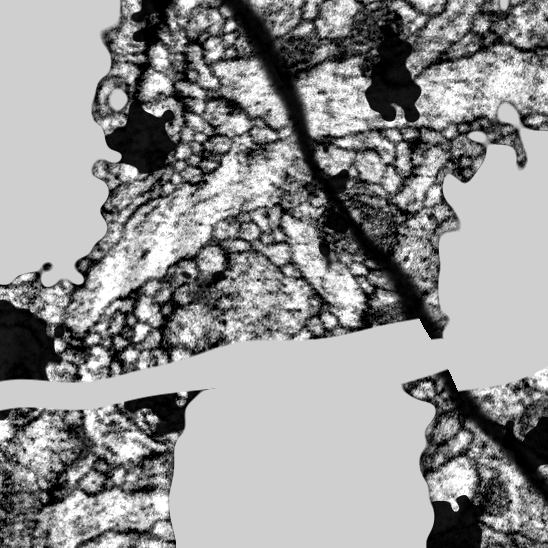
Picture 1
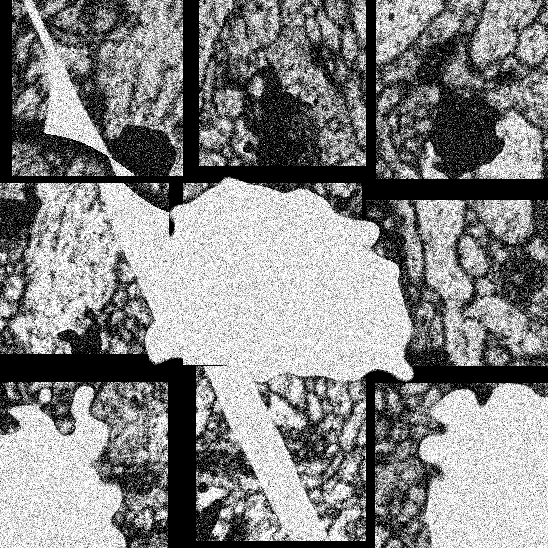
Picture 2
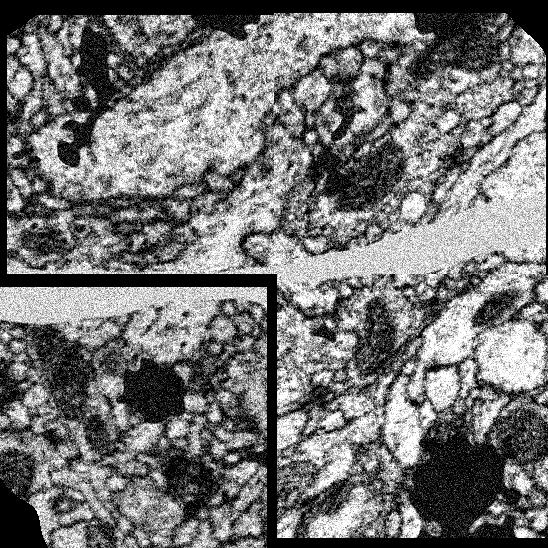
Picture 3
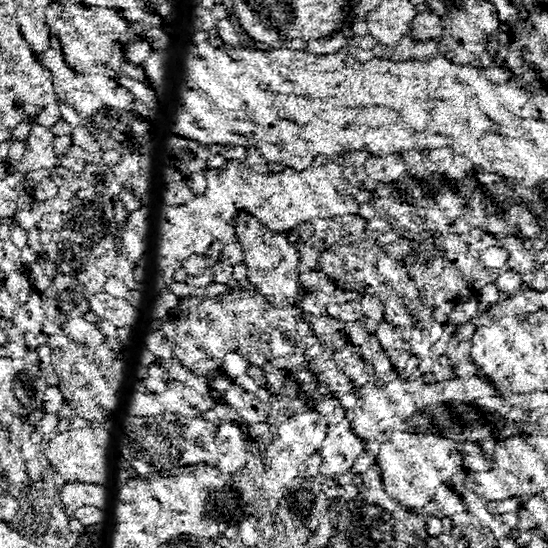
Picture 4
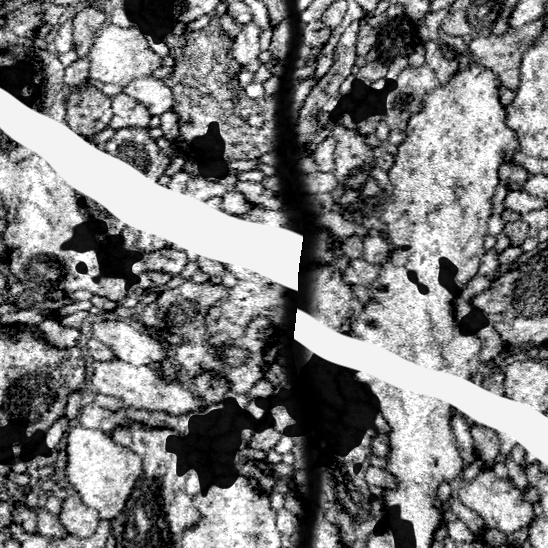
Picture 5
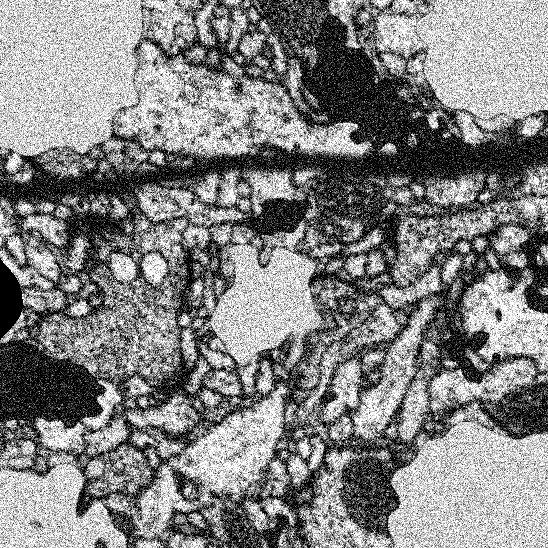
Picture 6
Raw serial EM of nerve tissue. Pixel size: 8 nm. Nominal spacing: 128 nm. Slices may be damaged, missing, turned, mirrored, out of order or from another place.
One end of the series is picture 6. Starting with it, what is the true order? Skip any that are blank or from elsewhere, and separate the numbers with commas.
6, 5, 4, 3, 2, 1

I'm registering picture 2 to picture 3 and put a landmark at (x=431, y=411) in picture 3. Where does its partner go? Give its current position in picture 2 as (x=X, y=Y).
(x=476, y=270)

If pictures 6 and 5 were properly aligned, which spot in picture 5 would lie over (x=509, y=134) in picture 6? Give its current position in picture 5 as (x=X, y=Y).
(x=426, y=520)

